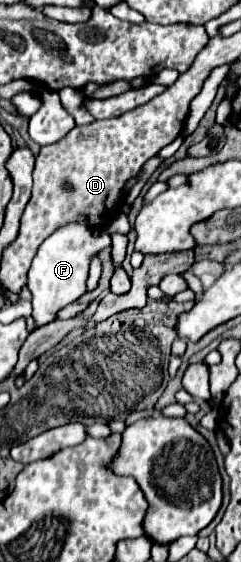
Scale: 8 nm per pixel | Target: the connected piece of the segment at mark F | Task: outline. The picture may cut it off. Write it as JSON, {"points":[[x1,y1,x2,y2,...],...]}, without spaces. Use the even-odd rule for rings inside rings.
{"points":[[74,221,60,227,40,245,28,271,28,289,32,291,32,307,34,307,32,317,38,327,54,321,58,309,74,303,82,293,86,293,90,263,98,255,98,251,108,245,110,235,106,235,106,231,102,229,84,225,84,221]]}

